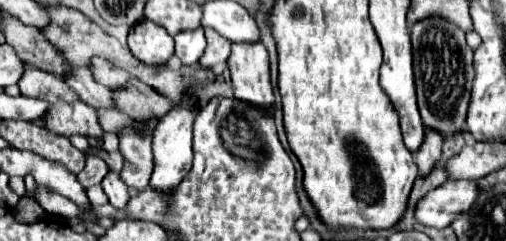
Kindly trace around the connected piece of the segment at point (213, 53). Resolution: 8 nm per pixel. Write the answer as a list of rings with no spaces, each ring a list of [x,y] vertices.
[[[205,28],[205,36],[207,36],[207,48],[205,48],[205,54],[201,56],[199,62],[205,68],[213,68],[215,64],[227,62],[229,54],[231,54],[231,42],[211,28]]]

